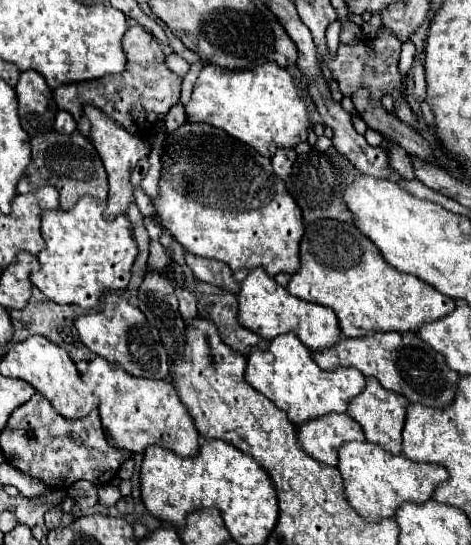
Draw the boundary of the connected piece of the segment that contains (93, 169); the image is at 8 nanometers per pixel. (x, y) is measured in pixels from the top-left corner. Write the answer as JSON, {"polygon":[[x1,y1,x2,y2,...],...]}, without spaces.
{"polygon":[[51,131,47,135,35,135,31,139,31,163,17,183,19,193,29,193,37,187,53,185,61,195,61,209,71,209,81,193,91,193,97,199,107,199,107,173,103,163,87,137,79,131,63,135]]}

